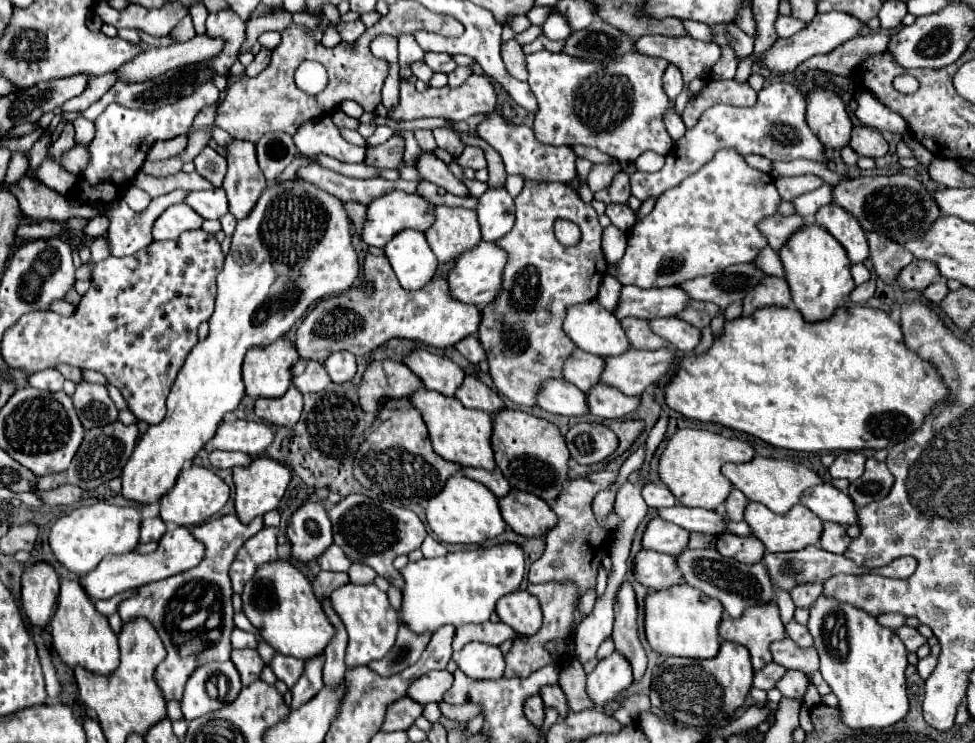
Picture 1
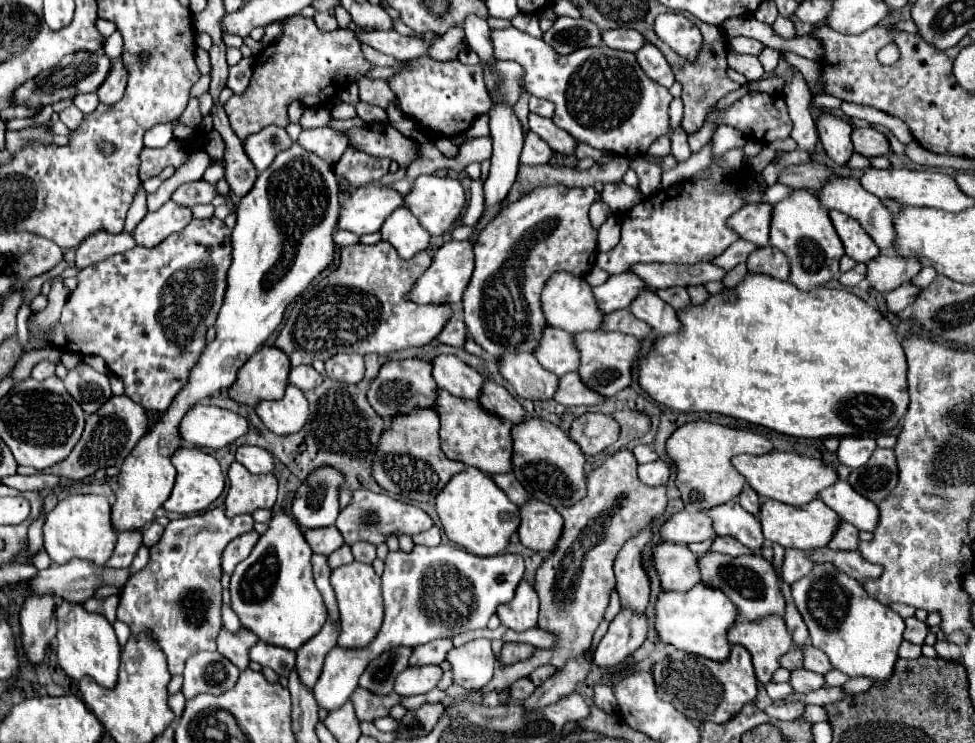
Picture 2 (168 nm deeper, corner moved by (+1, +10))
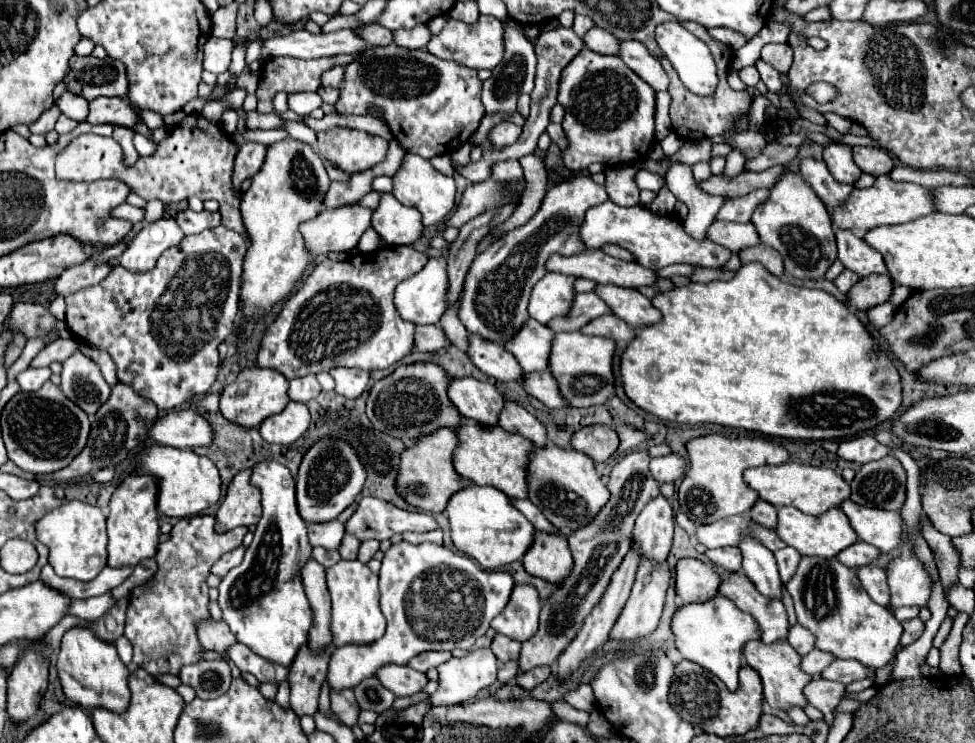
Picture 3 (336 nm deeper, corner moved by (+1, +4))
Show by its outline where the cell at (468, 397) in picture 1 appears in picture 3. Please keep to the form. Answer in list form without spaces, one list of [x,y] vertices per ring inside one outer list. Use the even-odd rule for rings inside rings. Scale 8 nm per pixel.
[[[505,400],[505,406],[499,414],[499,426],[507,432],[521,434],[523,438],[531,440],[535,446],[547,444],[545,426],[533,414],[529,414],[523,406],[519,406],[513,400]]]

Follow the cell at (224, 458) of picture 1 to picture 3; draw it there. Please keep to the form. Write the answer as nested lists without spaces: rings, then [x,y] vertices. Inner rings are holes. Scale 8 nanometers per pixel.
[[[265,460],[253,466],[251,482],[263,494],[263,516],[255,528],[255,538],[247,548],[243,562],[237,568],[229,570],[229,574],[219,584],[219,606],[223,610],[223,620],[241,644],[247,644],[255,654],[271,662],[291,666],[299,648],[307,642],[313,624],[313,608],[301,586],[301,566],[305,566],[305,562],[309,562],[311,558],[311,544],[307,540],[307,526],[297,512],[295,480],[291,472],[279,462]]]

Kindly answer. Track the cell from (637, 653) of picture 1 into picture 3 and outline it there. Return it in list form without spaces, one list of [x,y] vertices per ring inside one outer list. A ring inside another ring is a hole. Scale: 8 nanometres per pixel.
[[[659,494],[655,500],[651,500],[643,512],[639,514],[635,528],[633,528],[633,544],[637,546],[637,550],[641,552],[641,558],[649,558],[649,562],[665,562],[669,548],[671,548],[671,540],[673,540],[673,510],[671,504]]]

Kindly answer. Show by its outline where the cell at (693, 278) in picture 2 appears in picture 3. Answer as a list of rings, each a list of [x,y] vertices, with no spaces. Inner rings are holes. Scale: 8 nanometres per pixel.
[[[585,250],[577,256],[563,258],[563,256],[553,256],[547,262],[549,272],[561,272],[577,278],[589,278],[595,280],[597,284],[637,284],[629,288],[641,288],[641,286],[651,286],[657,282],[657,274],[653,270],[645,270],[643,266],[637,266],[627,260],[617,260],[601,250]]]

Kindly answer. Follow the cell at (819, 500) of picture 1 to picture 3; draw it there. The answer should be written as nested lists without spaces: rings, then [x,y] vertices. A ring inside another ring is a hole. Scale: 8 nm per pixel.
[[[845,500],[841,510],[849,518],[859,540],[877,546],[883,552],[891,552],[901,542],[903,520],[899,512],[889,512],[881,508],[857,506],[853,500]]]

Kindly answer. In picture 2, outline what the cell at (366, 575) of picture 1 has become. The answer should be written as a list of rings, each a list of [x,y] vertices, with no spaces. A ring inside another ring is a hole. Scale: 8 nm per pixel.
[[[359,542],[359,544],[353,544],[351,546],[353,550],[353,556],[357,562],[365,562],[365,564],[371,564],[375,560],[375,546],[369,544],[369,542]]]

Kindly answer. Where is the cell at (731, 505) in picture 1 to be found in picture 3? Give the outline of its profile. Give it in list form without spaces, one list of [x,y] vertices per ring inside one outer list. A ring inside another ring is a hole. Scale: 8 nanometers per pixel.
[[[757,500],[747,514],[749,514],[749,518],[753,518],[753,522],[757,522],[765,528],[775,528],[775,524],[777,524],[777,510],[775,510],[775,506],[771,506],[765,500]]]

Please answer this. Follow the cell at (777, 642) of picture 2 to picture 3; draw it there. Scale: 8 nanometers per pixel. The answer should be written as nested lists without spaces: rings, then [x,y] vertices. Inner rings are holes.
[[[753,640],[745,644],[743,650],[743,658],[747,662],[747,666],[751,666],[753,670],[757,670],[757,674],[761,676],[763,682],[763,696],[769,702],[771,708],[789,708],[789,706],[801,706],[805,708],[807,702],[803,698],[803,688],[807,682],[811,682],[811,676],[805,674],[799,668],[801,656],[789,646],[789,642],[773,642],[773,644],[763,644],[761,640]]]

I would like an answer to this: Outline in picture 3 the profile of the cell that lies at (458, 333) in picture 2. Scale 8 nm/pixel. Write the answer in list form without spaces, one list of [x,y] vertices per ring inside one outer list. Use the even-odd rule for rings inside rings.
[[[439,324],[417,326],[415,350],[419,350],[419,352],[437,352],[445,346],[451,346],[451,340],[445,336],[445,332]]]

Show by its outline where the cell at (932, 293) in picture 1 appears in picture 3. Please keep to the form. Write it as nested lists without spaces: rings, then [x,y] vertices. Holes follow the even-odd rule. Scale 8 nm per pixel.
[[[891,302],[879,304],[877,308],[871,308],[871,310],[869,310],[869,320],[873,322],[873,326],[881,328],[881,326],[885,326],[885,324],[895,316],[895,310],[897,310],[897,306],[891,304]]]

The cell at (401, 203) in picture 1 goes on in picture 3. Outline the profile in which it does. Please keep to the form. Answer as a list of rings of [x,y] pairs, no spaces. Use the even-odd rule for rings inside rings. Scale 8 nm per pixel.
[[[359,202],[333,210],[327,208],[317,218],[305,222],[301,232],[313,256],[321,256],[331,250],[349,252],[359,244],[361,234],[371,228],[371,216],[373,208],[361,206]]]

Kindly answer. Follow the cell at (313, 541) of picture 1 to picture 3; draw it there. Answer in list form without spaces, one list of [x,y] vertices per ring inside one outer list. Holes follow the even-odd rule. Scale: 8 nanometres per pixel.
[[[325,438],[315,442],[303,456],[297,474],[297,508],[301,518],[307,524],[321,524],[335,520],[349,504],[353,504],[363,484],[365,484],[365,470],[355,450],[347,442],[337,438]]]

